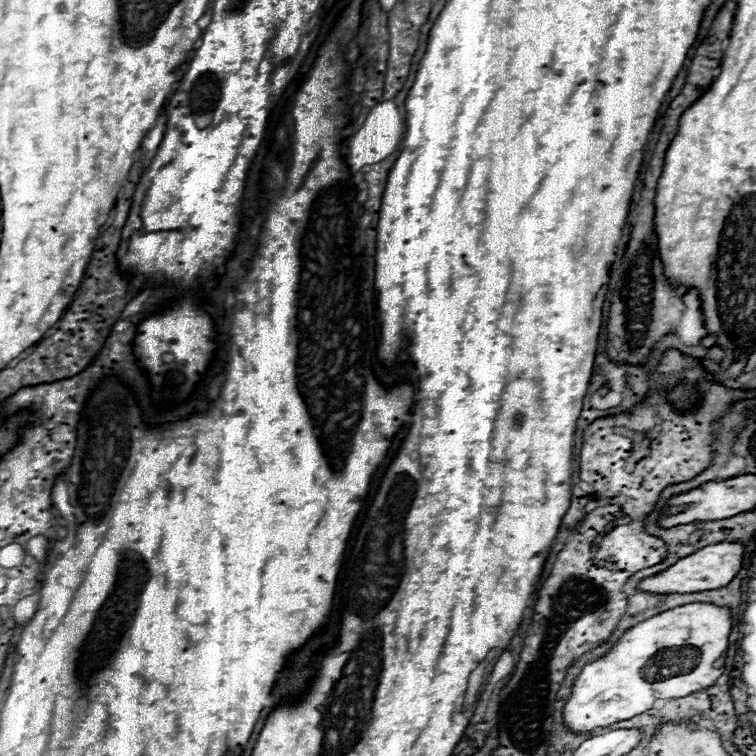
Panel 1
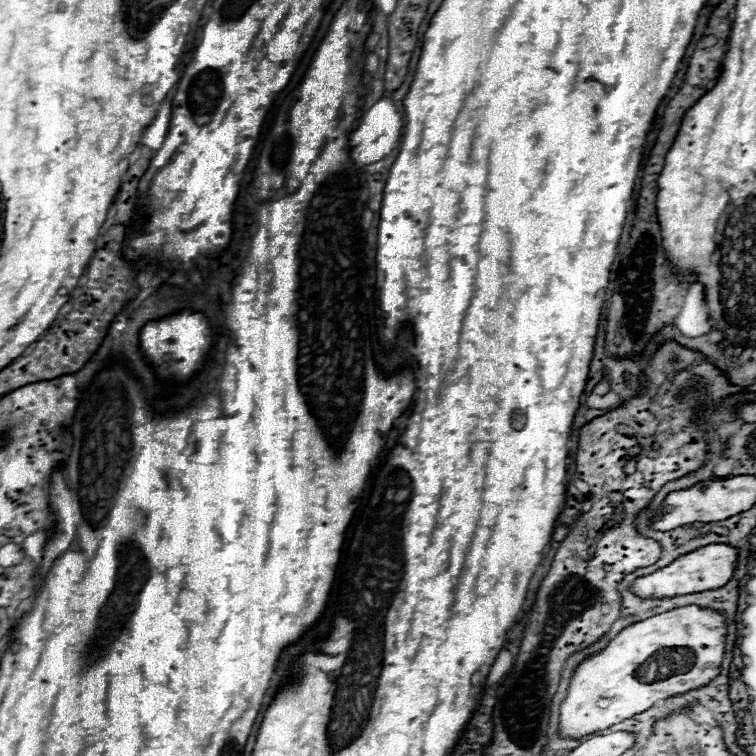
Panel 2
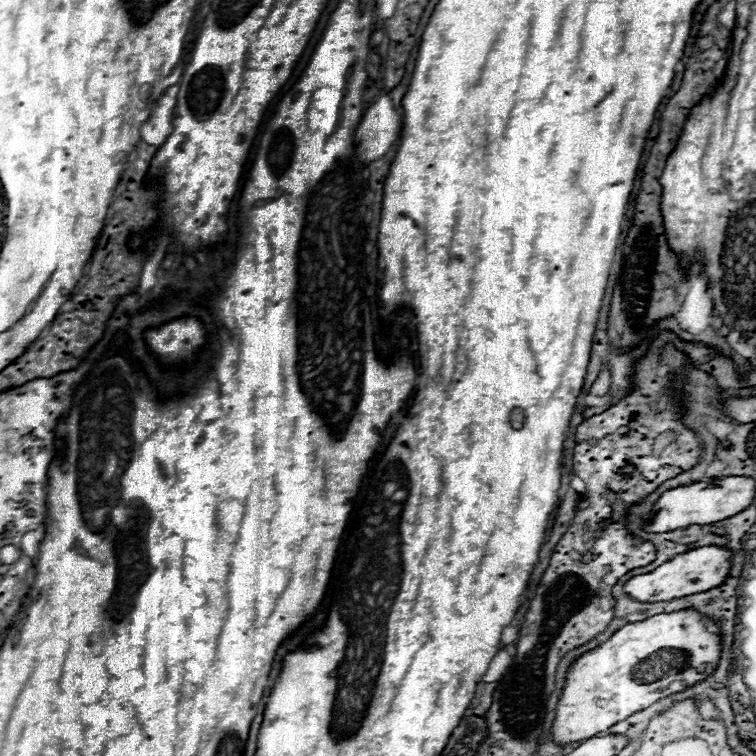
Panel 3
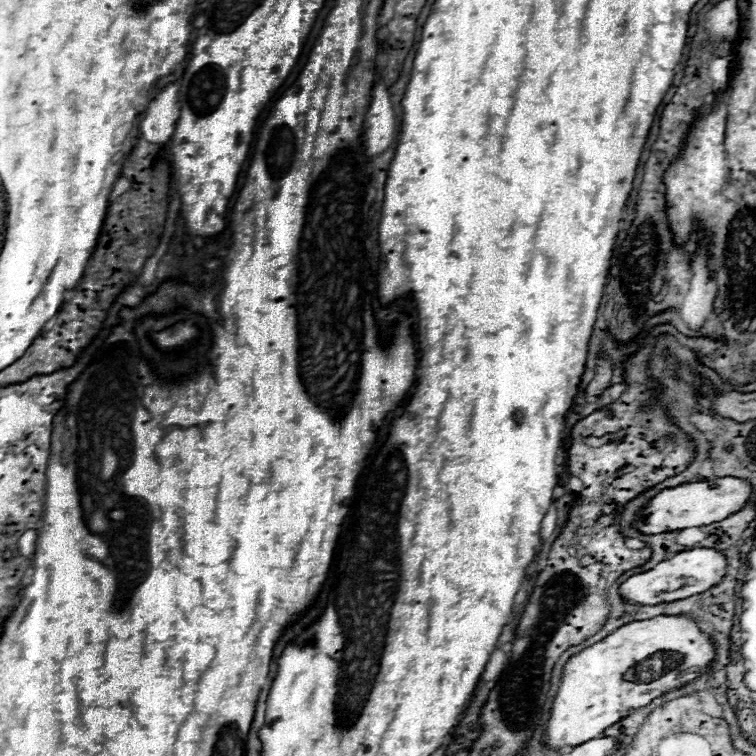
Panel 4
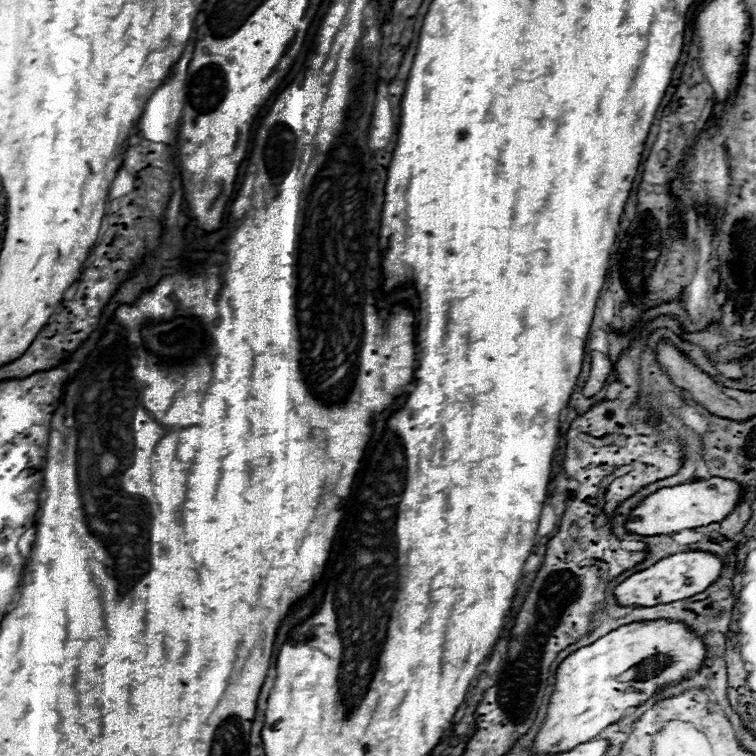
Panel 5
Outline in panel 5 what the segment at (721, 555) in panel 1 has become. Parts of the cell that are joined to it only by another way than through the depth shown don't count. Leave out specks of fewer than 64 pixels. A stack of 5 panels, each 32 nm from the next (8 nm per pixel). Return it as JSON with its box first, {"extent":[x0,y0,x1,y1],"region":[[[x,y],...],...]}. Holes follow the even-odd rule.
{"extent":[614,552,724,606],"region":[[[678,552],[660,560],[658,564],[632,574],[622,584],[614,588],[614,594],[624,606],[652,606],[652,604],[668,604],[668,600],[684,600],[684,596],[694,596],[696,592],[704,592],[704,588],[712,586],[722,574],[724,562],[712,552]]]}

